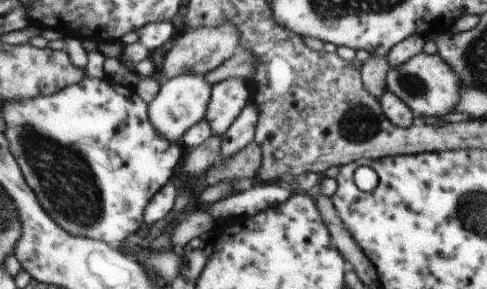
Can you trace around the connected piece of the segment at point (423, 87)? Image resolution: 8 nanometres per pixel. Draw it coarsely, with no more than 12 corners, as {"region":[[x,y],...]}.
{"region":[[420,51],[385,85],[418,117],[460,103],[460,77],[437,52]]}

